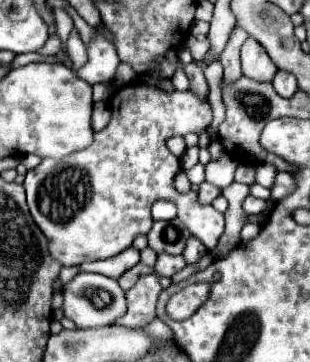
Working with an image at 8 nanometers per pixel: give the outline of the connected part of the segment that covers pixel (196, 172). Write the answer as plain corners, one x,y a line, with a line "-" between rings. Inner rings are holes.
195,164
193,168
189,168
189,170
185,170
185,174
187,174
187,178
191,180
191,184
203,184
205,182
205,166
203,164

